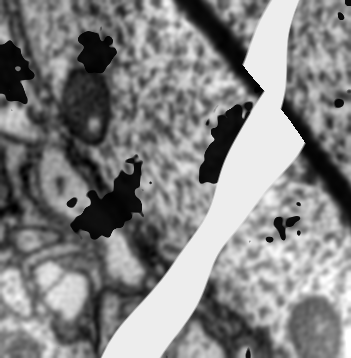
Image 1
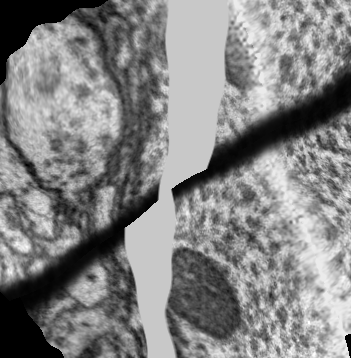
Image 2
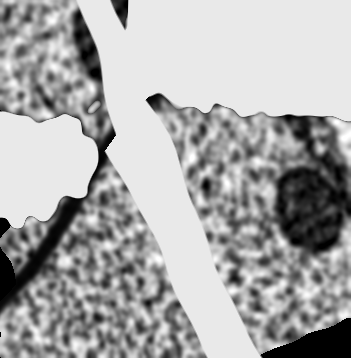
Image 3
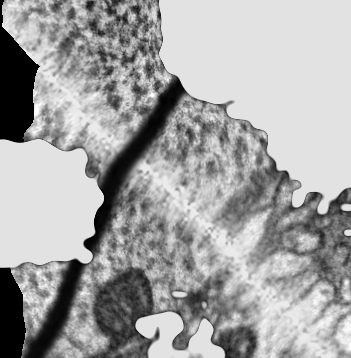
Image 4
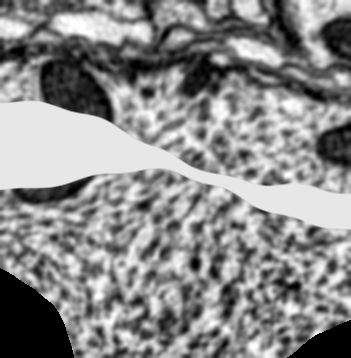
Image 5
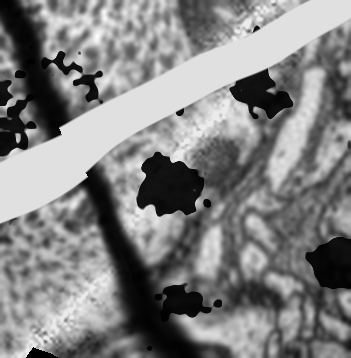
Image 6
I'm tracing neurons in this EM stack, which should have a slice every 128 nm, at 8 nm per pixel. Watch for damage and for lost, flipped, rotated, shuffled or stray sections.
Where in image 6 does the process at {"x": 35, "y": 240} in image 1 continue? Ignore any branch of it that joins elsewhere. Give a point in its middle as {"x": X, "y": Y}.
{"x": 255, "y": 225}

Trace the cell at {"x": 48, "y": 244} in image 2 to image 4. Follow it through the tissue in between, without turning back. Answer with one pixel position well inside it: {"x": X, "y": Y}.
{"x": 279, "y": 264}

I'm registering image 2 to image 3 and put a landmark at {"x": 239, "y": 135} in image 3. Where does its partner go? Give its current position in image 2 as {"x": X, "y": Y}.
{"x": 191, "y": 202}

